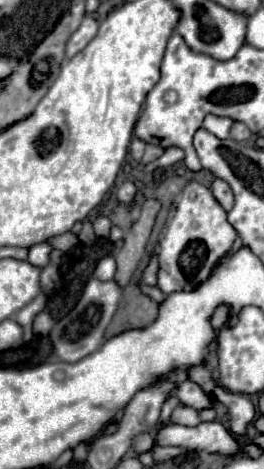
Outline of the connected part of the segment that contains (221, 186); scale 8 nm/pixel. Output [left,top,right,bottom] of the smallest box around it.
[211,179,233,211]

